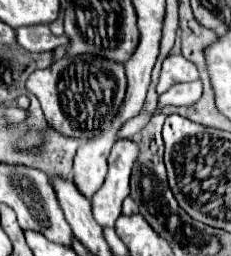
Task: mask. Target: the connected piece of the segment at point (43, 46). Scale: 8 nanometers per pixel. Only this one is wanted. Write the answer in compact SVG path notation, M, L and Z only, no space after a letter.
M31 25L31 27L17 29L17 43L33 53L39 53L39 51L53 51L59 45L67 47L69 37L61 35L57 41L57 37L49 31L47 25Z

